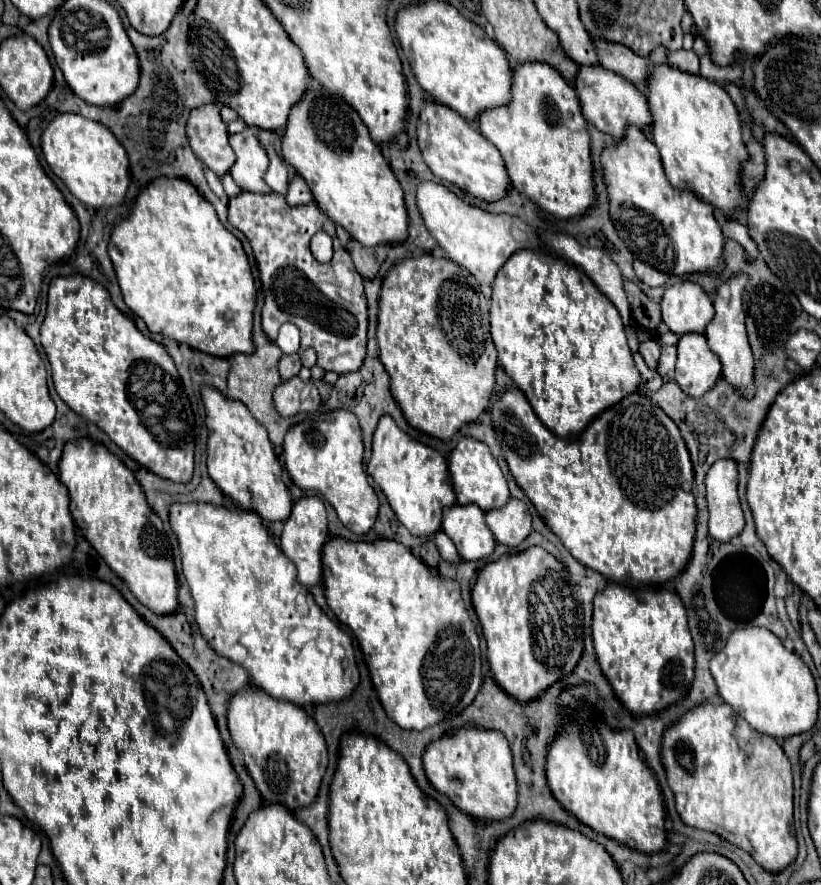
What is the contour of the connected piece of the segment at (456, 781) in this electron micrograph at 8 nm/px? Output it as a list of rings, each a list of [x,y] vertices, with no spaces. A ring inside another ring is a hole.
[[[467,726],[433,740],[423,754],[423,768],[429,782],[447,794],[461,812],[477,820],[501,820],[517,808],[517,782],[513,756],[505,734]]]

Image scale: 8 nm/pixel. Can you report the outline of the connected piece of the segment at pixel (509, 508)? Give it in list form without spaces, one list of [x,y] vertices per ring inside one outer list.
[[[509,498],[505,506],[485,512],[485,522],[497,542],[519,546],[531,532],[531,510],[523,500]]]

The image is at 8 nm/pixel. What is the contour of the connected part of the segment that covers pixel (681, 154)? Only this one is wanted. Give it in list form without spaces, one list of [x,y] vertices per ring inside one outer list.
[[[655,64],[649,80],[645,82],[645,96],[653,116],[651,138],[661,154],[665,174],[673,186],[687,186],[697,190],[697,196],[711,202],[719,208],[723,216],[731,216],[735,210],[743,208],[741,204],[741,186],[739,186],[739,164],[747,160],[747,150],[741,140],[741,120],[737,106],[729,94],[713,80],[707,80],[699,74],[689,74],[671,64]]]

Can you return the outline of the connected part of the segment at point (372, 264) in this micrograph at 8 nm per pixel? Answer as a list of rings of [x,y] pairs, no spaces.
[[[353,238],[347,242],[345,248],[351,254],[351,258],[353,258],[355,266],[357,266],[357,272],[363,278],[373,278],[377,274],[377,268],[385,260],[385,254],[387,254],[387,244],[377,244],[373,248],[367,248],[367,246],[359,244]]]

